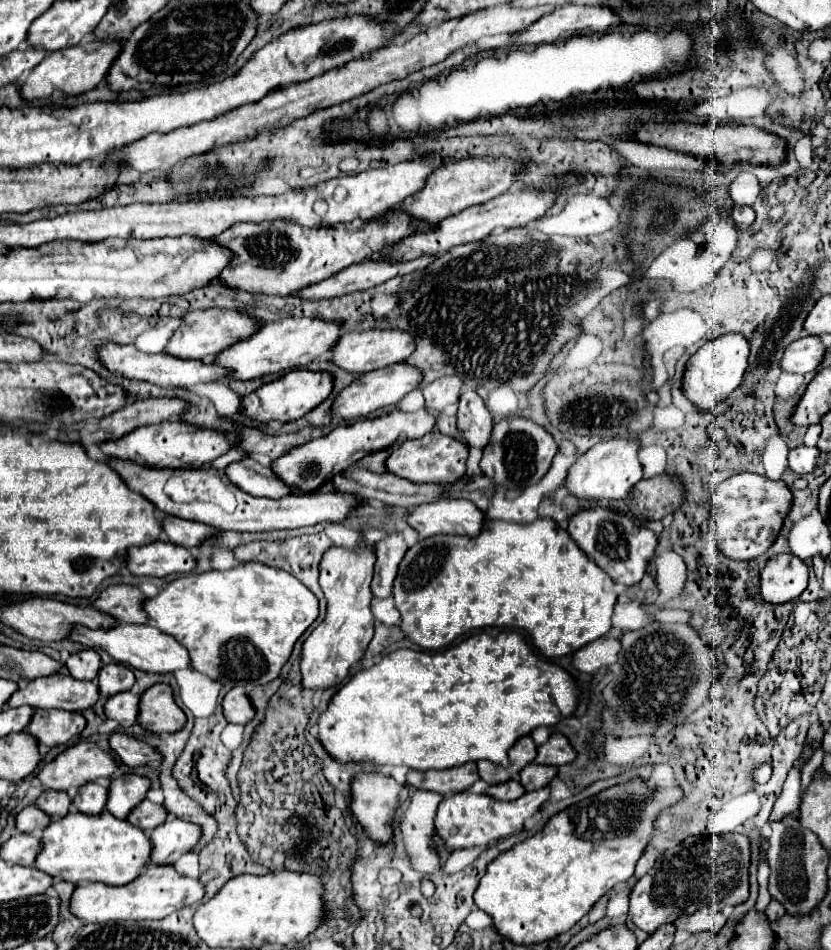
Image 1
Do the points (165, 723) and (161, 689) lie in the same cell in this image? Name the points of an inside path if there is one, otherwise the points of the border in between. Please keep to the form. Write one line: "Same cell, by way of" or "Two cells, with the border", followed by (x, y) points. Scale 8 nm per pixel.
Same cell, by way of (168, 692)

